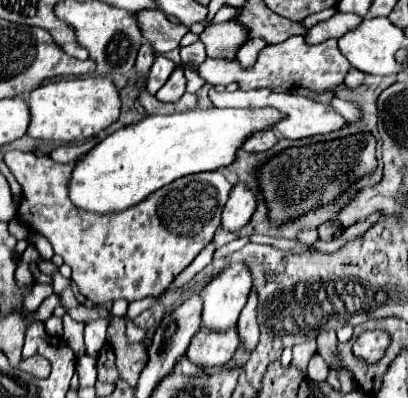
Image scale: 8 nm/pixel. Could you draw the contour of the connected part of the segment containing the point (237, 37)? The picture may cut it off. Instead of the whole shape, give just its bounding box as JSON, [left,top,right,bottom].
[201,20,249,60]

